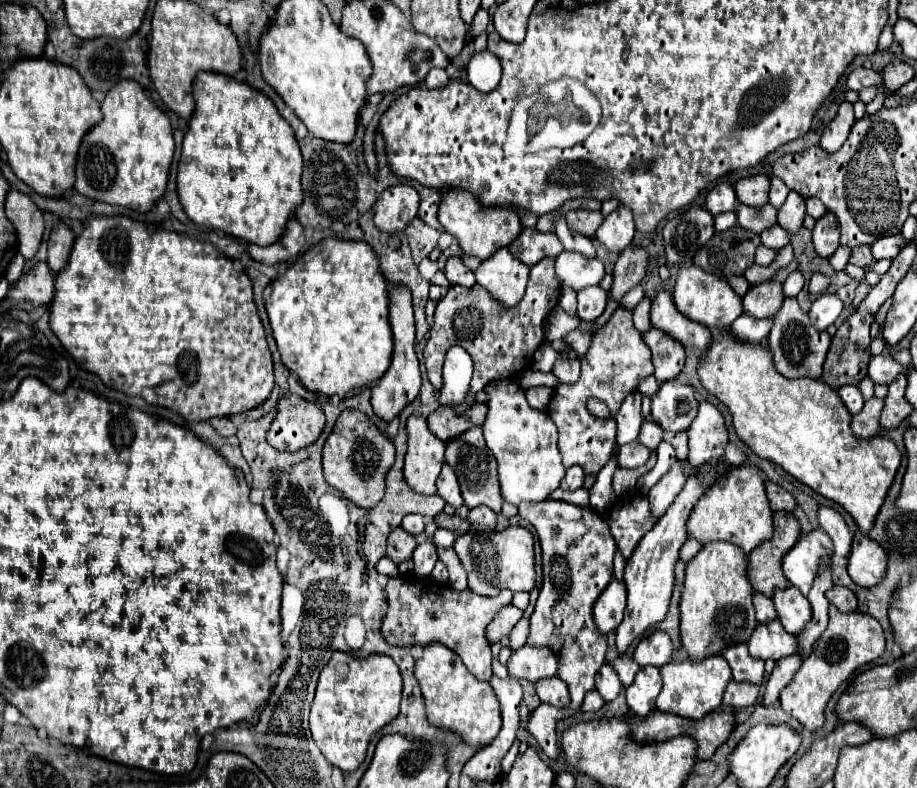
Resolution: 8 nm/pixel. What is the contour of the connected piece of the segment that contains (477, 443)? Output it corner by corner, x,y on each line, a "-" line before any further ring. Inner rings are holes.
471,427
469,431
465,431
463,435
459,435
457,439
447,443
447,453
445,453
445,461
455,469
459,485
461,485
461,493
463,493
463,501
469,509
479,507
479,505
487,505
489,509
493,509
495,513
501,511
503,499
501,499
501,491
499,491
499,477
497,477
497,463
495,457
491,455
485,439
483,439
483,431
481,427

